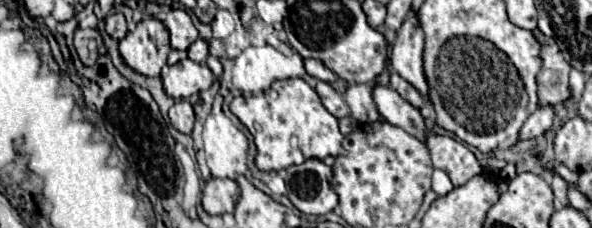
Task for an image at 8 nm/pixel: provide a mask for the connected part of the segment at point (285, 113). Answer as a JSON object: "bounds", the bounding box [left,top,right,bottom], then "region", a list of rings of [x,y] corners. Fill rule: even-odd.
{"bounds":[231,78,343,170],"region":[[[303,78],[277,80],[261,96],[239,96],[231,102],[231,110],[255,136],[255,164],[259,170],[281,170],[289,168],[291,164],[301,164],[305,158],[315,156],[323,160],[325,156],[337,156],[343,150],[343,134],[339,132],[337,118],[327,112],[315,88],[311,88]]]}

